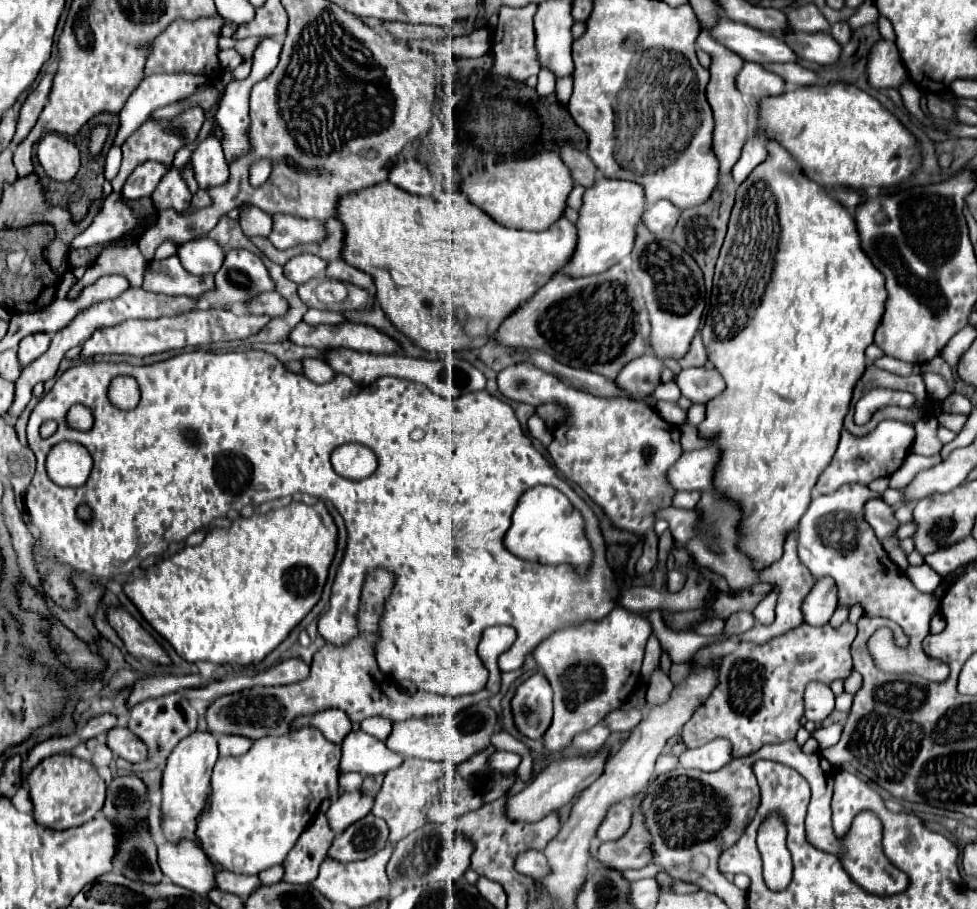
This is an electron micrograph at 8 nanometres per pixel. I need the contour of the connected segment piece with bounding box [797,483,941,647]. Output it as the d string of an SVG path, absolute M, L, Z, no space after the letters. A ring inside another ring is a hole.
M847 483L831 495L815 497L797 527L799 559L815 579L831 577L835 581L841 607L851 609L853 605L861 605L867 617L891 619L905 631L911 645L921 647L941 603L933 593L925 595L915 589L907 575L889 559L871 525L863 521L863 503L877 497L881 497L881 493L861 483Z

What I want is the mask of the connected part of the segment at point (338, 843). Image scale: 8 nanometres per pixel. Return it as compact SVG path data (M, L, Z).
M369 813L367 817L353 823L333 839L327 857L339 863L367 859L385 847L387 837L389 837L387 823Z

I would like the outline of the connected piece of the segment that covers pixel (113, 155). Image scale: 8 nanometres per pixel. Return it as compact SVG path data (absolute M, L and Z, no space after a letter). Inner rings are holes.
M111 145L105 157L105 179L113 179L121 165L121 145Z

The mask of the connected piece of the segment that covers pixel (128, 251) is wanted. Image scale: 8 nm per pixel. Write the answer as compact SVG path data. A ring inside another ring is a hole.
M129 243L129 245L109 245L103 249L103 253L99 255L97 263L93 267L89 267L85 271L85 275L69 289L67 297L69 299L77 299L79 293L95 283L99 277L103 275L123 275L129 279L131 287L141 287L143 285L143 267L147 267L147 261L143 259L143 255L139 253L137 243Z

